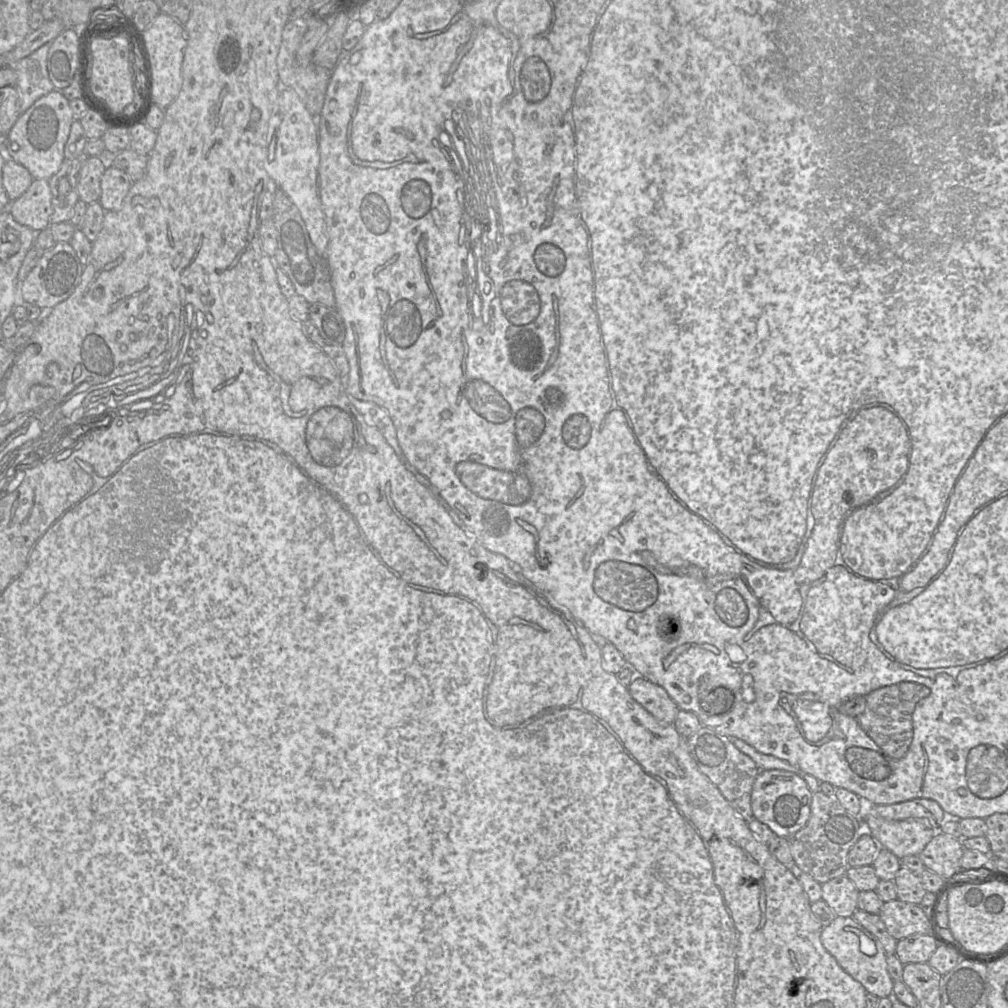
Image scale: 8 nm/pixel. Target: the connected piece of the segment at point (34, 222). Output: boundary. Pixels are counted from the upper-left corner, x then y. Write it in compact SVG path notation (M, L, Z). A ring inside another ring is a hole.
M34 179L28 189L8 206L8 211L19 224L36 232L48 228L53 213L52 194L46 179Z

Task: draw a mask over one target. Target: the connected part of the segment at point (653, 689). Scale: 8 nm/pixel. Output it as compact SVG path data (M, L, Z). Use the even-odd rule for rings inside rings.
M636 675L627 689L632 698L659 722L674 724L679 707L663 687Z

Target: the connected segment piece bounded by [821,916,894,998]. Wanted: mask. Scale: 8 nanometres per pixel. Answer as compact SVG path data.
M836 916L829 925L824 926L821 932L821 942L839 966L861 983L868 993L878 998L885 998L893 992L894 981L887 970L887 955L882 943L852 916Z

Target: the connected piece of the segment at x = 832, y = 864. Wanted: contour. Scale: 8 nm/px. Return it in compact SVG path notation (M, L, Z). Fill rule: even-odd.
M821 791L813 793L811 816L805 827L789 839L793 856L792 867L797 872L804 872L820 884L832 878L846 874L849 866L848 853L864 832L864 822L858 815L848 812L835 796L827 796Z

